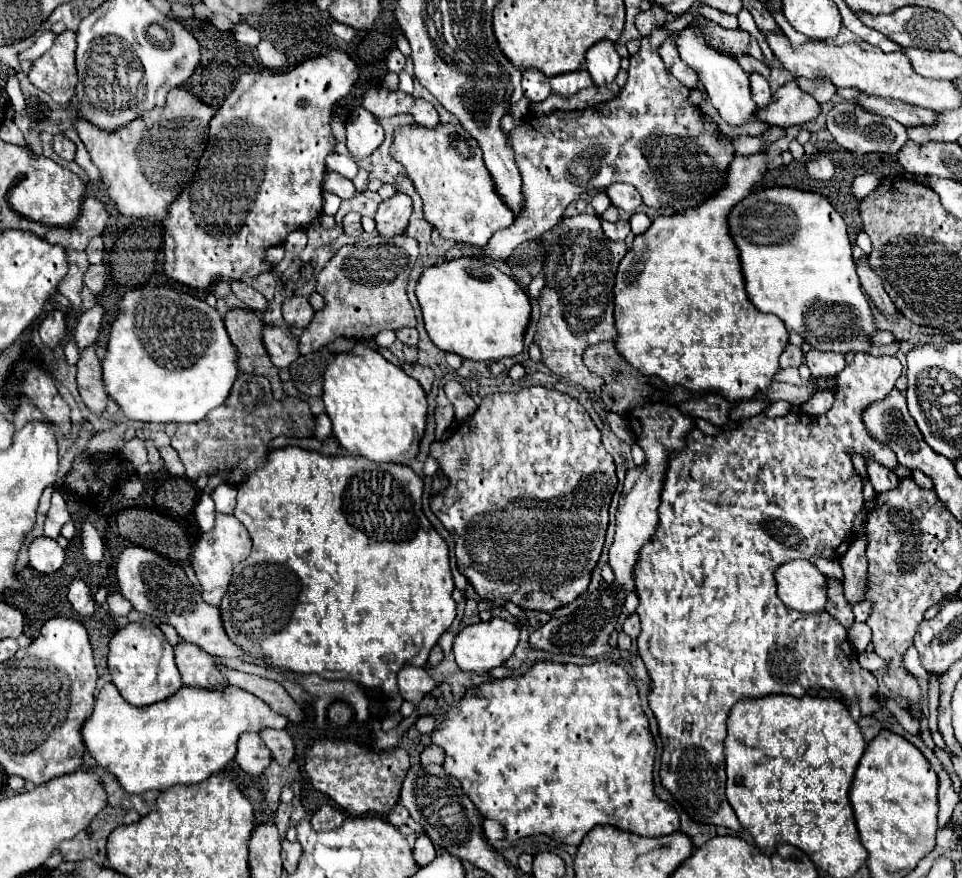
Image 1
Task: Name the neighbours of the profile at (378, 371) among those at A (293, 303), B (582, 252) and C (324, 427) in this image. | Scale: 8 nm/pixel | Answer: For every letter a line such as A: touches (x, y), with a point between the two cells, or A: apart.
A: apart
B: apart
C: touches (330, 421)

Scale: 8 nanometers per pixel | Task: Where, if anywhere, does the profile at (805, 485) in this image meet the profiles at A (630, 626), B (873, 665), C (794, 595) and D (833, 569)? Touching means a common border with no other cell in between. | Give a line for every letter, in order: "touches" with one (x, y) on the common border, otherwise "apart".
A: touches (639, 623)
B: touches (862, 667)
C: touches (781, 599)
D: touches (824, 558)

